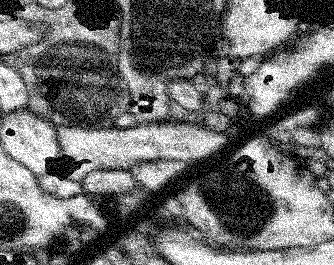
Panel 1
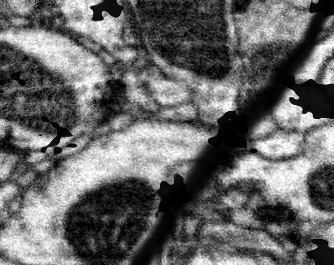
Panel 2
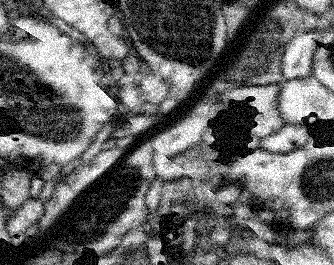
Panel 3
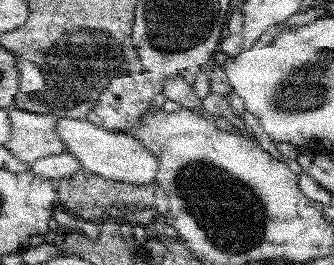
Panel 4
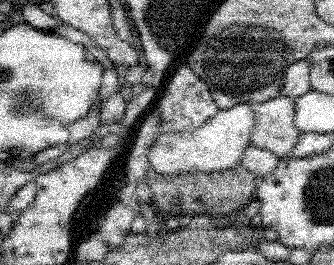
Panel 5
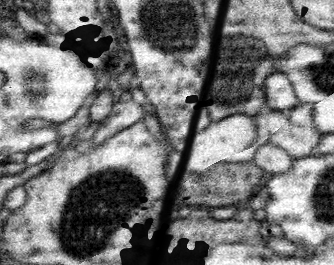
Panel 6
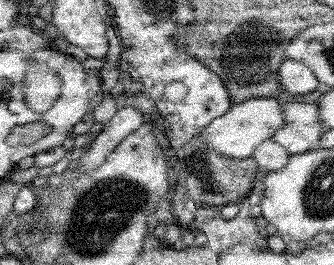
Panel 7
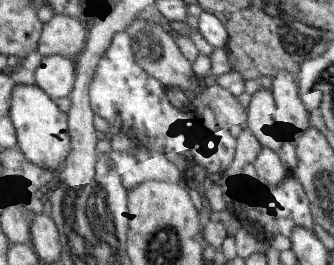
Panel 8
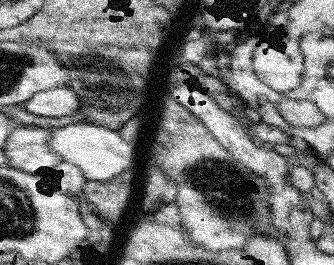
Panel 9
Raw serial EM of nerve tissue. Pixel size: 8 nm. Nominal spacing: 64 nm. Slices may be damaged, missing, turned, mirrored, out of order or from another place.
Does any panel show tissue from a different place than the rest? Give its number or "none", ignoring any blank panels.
8

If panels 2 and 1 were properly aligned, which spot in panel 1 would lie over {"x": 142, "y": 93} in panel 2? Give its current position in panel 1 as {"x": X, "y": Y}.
{"x": 216, "y": 105}

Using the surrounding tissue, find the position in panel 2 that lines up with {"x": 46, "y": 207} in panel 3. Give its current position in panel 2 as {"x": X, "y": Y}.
{"x": 30, "y": 189}

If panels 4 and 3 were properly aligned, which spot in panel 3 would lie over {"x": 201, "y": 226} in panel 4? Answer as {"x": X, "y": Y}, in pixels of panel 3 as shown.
{"x": 113, "y": 220}

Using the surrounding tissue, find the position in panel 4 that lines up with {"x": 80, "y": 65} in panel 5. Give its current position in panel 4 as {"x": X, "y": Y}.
{"x": 246, "y": 61}

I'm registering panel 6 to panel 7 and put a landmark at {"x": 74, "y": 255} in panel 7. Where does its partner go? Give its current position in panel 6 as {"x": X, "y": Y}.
{"x": 69, "y": 251}

